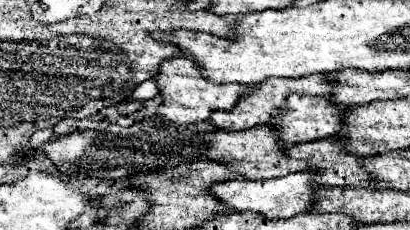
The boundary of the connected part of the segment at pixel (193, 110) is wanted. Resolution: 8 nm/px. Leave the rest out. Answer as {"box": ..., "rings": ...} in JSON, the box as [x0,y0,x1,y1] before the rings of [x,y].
{"box":[154,55,250,125],"rings":[[[182,55],[160,63],[160,69],[158,69],[154,81],[162,95],[162,105],[160,105],[160,111],[156,111],[156,117],[166,123],[172,123],[172,125],[206,121],[212,115],[212,111],[216,111],[216,109],[228,111],[236,105],[240,95],[250,89],[250,85],[238,85],[238,83],[218,85],[218,83],[206,81],[200,75],[200,67],[196,67],[196,63],[190,63],[190,59],[186,59]]]}

